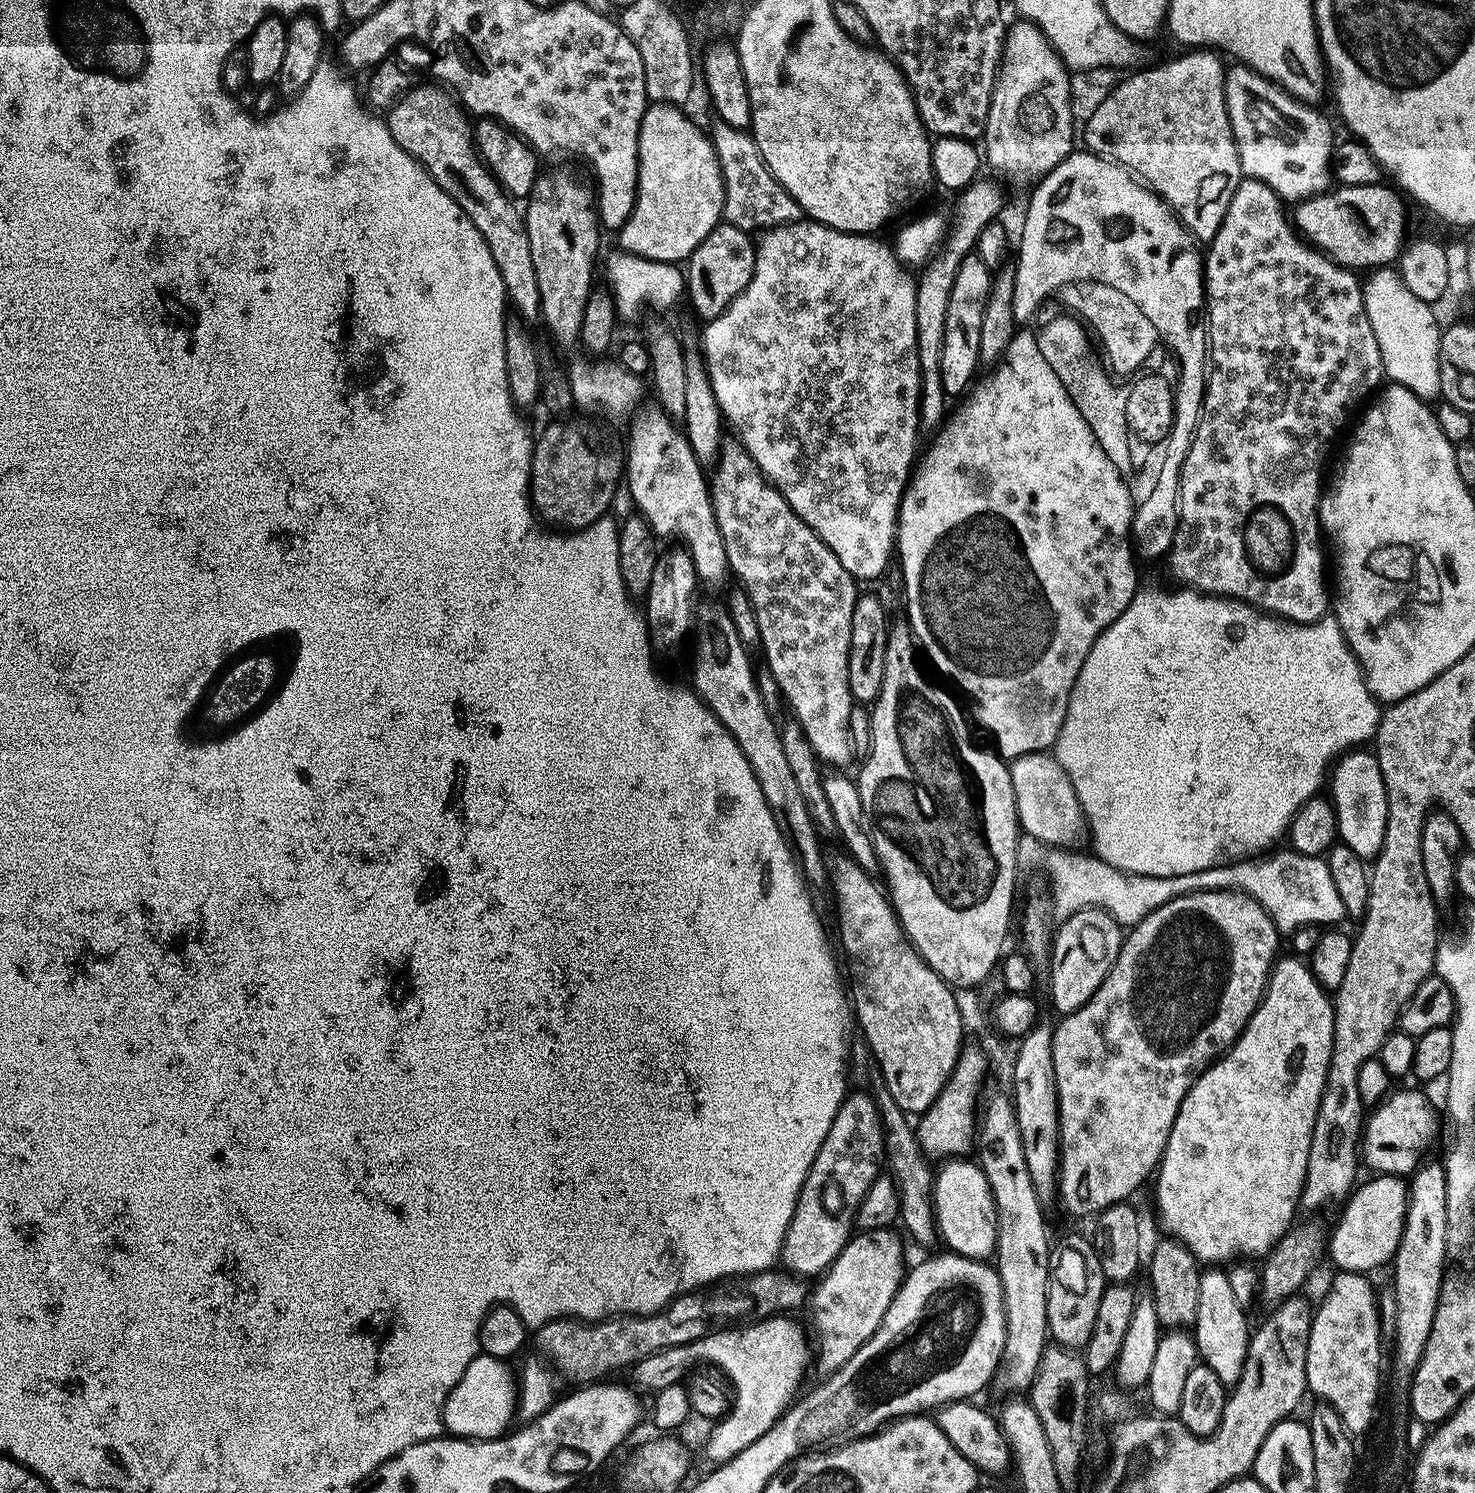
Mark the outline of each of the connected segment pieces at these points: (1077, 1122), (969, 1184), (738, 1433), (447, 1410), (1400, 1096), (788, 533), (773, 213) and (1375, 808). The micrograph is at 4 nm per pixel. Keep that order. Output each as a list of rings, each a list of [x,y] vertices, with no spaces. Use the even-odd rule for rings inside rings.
[[[1210,890],[1209,892],[1192,892],[1182,894],[1180,897],[1174,898],[1172,901],[1166,902],[1165,905],[1158,906],[1157,909],[1150,914],[1146,914],[1144,918],[1137,924],[1127,929],[1126,935],[1123,937],[1120,945],[1120,953],[1118,958],[1114,962],[1114,966],[1106,974],[1106,978],[1098,986],[1098,990],[1094,990],[1094,994],[1085,1004],[1078,1010],[1067,1013],[1063,1017],[1064,1020],[1055,1025],[1052,1030],[1053,1034],[1053,1062],[1054,1062],[1054,1076],[1057,1078],[1057,1101],[1060,1103],[1060,1137],[1059,1137],[1059,1171],[1058,1171],[1058,1192],[1060,1188],[1060,1200],[1064,1203],[1064,1208],[1072,1216],[1092,1216],[1095,1217],[1101,1212],[1105,1212],[1111,1204],[1119,1204],[1129,1199],[1128,1195],[1131,1192],[1136,1192],[1144,1184],[1144,1179],[1148,1175],[1157,1171],[1161,1158],[1164,1157],[1164,1147],[1168,1144],[1168,1135],[1172,1129],[1172,1124],[1176,1120],[1176,1115],[1180,1109],[1180,1104],[1184,1100],[1184,1095],[1192,1088],[1194,1081],[1199,1078],[1201,1074],[1207,1068],[1212,1067],[1233,1044],[1240,1035],[1243,1034],[1245,1026],[1252,1021],[1252,1016],[1256,1013],[1256,1007],[1259,1006],[1260,1000],[1264,997],[1264,991],[1268,988],[1268,977],[1272,975],[1272,965],[1276,963],[1278,959],[1278,953],[1276,951],[1280,948],[1280,939],[1282,939],[1281,933],[1277,931],[1276,924],[1269,918],[1263,918],[1263,920],[1252,920],[1252,908],[1254,909],[1253,899],[1244,892],[1238,891],[1220,891]]]
[[[952,1158],[949,1159],[947,1162],[941,1163],[939,1166],[938,1171],[935,1173],[934,1176],[934,1183],[932,1185],[932,1202],[935,1207],[935,1222],[936,1227],[938,1229],[938,1236],[941,1241],[948,1243],[947,1246],[953,1253],[956,1253],[960,1256],[971,1257],[974,1260],[983,1261],[985,1258],[991,1257],[993,1253],[996,1251],[996,1199],[992,1196],[992,1187],[990,1186],[990,1182],[986,1178],[986,1174],[983,1170],[980,1169],[979,1163],[970,1162],[971,1159],[968,1158]]]
[[[777,1314],[757,1319],[757,1324],[749,1328],[728,1326],[723,1330],[712,1330],[707,1336],[699,1336],[689,1344],[679,1344],[650,1354],[631,1369],[630,1374],[636,1379],[635,1387],[652,1388],[651,1391],[657,1394],[664,1387],[679,1381],[680,1372],[691,1373],[696,1368],[695,1364],[703,1360],[721,1368],[736,1391],[736,1400],[734,1396],[728,1412],[711,1425],[712,1433],[704,1444],[704,1452],[713,1460],[713,1465],[722,1465],[746,1450],[750,1442],[758,1442],[766,1430],[780,1421],[801,1391],[804,1371],[810,1368],[810,1344],[804,1341],[803,1330],[787,1318],[787,1315]]]
[[[478,1354],[466,1366],[462,1378],[444,1399],[442,1428],[445,1433],[461,1440],[499,1440],[518,1408],[518,1382],[508,1364],[498,1357]]]
[[[1389,1091],[1371,1112],[1362,1129],[1363,1163],[1365,1160],[1376,1174],[1404,1178],[1416,1172],[1418,1162],[1425,1159],[1424,1151],[1427,1150],[1428,1143],[1436,1136],[1436,1116],[1423,1094]]]
[[[728,440],[722,444],[719,460],[713,473],[715,473],[714,478],[711,477],[710,480],[712,509],[716,515],[718,530],[722,534],[722,542],[726,546],[726,558],[731,575],[740,579],[740,584],[744,587],[749,602],[752,603],[752,612],[756,615],[756,628],[760,631],[760,644],[764,647],[765,658],[768,659],[766,668],[777,680],[787,707],[789,709],[792,707],[791,715],[801,724],[801,728],[817,757],[825,765],[827,765],[826,763],[833,764],[836,767],[833,769],[844,770],[846,769],[844,767],[854,760],[851,730],[849,729],[854,701],[850,694],[850,682],[848,681],[848,655],[850,654],[850,621],[854,619],[854,602],[858,595],[857,581],[848,573],[846,566],[842,566],[842,562],[838,562],[834,550],[830,550],[830,546],[826,546],[826,542],[822,542],[822,538],[818,538],[818,534],[814,534],[814,530],[810,526],[806,526],[806,522],[802,522],[802,518],[798,518],[798,514],[794,514],[790,502],[786,502],[784,495],[773,484],[767,482],[765,476],[761,474],[760,467],[750,458],[739,441]]]
[[[719,118],[713,119],[709,136],[718,154],[720,172],[724,180],[723,219],[747,232],[767,230],[799,219],[801,211],[796,199],[774,178],[760,156],[755,140],[745,129],[733,127]]]
[[[1368,750],[1345,751],[1335,761],[1330,772],[1330,799],[1336,809],[1336,831],[1339,839],[1350,846],[1354,854],[1374,858],[1382,850],[1382,842],[1386,838],[1388,799],[1380,764],[1371,751],[1364,751]]]

